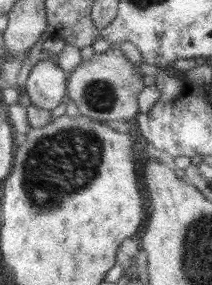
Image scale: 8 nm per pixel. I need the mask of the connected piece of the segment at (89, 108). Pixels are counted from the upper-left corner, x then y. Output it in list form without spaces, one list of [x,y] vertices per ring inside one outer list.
[[[109,48],[94,52],[92,57],[82,60],[67,79],[66,98],[78,107],[80,114],[94,121],[134,120],[138,110],[138,95],[146,86],[144,75],[130,62],[120,48]]]

